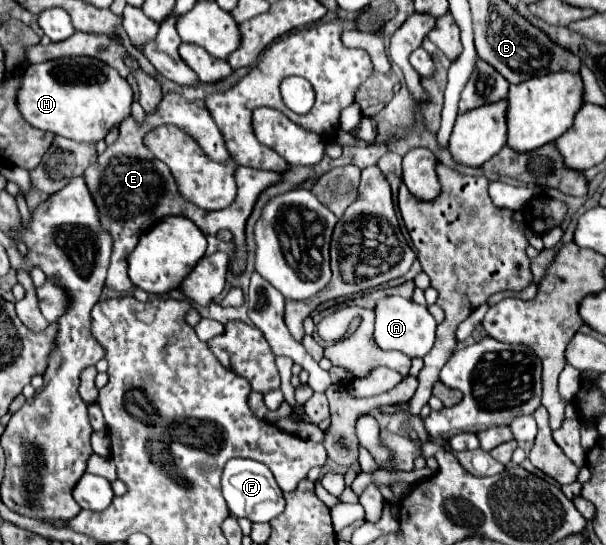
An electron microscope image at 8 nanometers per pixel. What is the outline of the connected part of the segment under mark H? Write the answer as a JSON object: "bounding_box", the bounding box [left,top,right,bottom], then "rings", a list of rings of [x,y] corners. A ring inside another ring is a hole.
{"bounding_box":[17,56,133,142],"rings":[[[75,56],[31,64],[23,74],[17,104],[23,118],[39,130],[75,142],[99,142],[131,116],[133,98],[133,88],[113,66],[97,58]]]}

